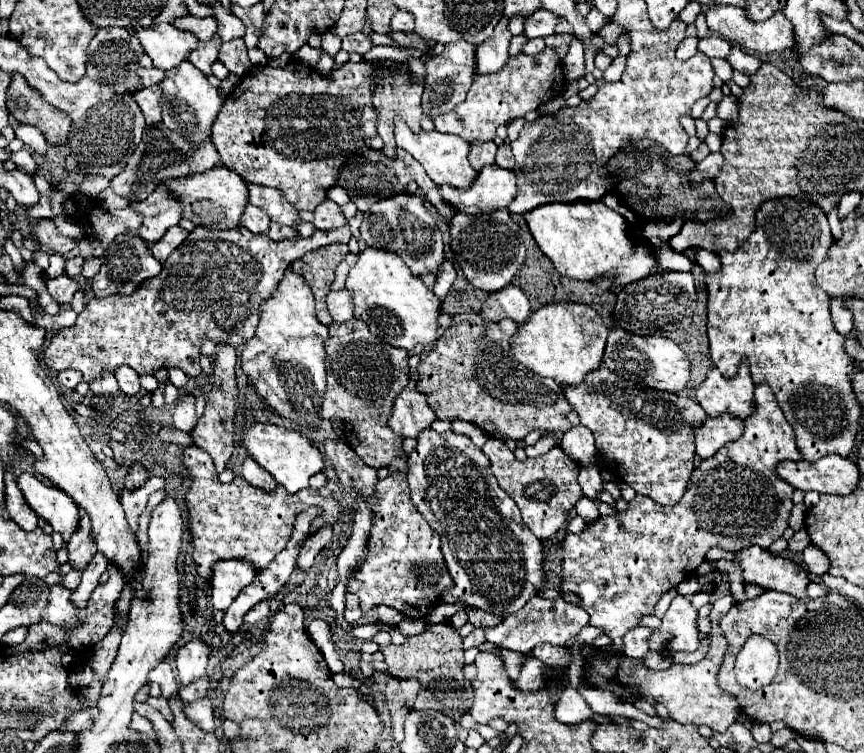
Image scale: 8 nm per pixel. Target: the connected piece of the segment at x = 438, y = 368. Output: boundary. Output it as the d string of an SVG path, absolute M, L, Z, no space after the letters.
M456 314L452 316L450 328L442 334L442 338L420 358L418 364L418 390L426 394L428 404L434 408L438 420L456 420L462 418L466 422L482 428L490 438L500 440L524 440L530 430L538 428L542 432L564 434L568 428L580 424L578 414L566 402L560 384L550 378L542 378L528 368L524 368L510 352L510 336L518 328L512 320L486 322L480 314Z

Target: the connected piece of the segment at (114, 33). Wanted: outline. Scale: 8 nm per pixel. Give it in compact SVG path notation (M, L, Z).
M102 28L94 40L88 46L88 68L86 74L90 78L98 78L104 82L110 82L120 94L122 92L134 92L136 88L140 88L142 84L138 82L136 70L138 66L138 58L144 54L142 46L138 46L138 42L134 42L134 38L130 38L130 34L126 34L124 28Z

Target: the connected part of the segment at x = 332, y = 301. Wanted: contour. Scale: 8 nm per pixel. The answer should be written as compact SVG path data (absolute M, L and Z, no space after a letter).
M348 290L330 292L326 296L326 306L328 306L328 312L332 314L332 320L336 320L336 322L346 322L346 320L354 318L354 310L350 306L350 292Z

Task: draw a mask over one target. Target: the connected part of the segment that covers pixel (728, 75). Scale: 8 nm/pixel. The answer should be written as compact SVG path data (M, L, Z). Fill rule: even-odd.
M712 58L710 60L714 64L714 73L724 82L730 82L732 80L732 68L728 66L726 60L720 60L720 58Z

